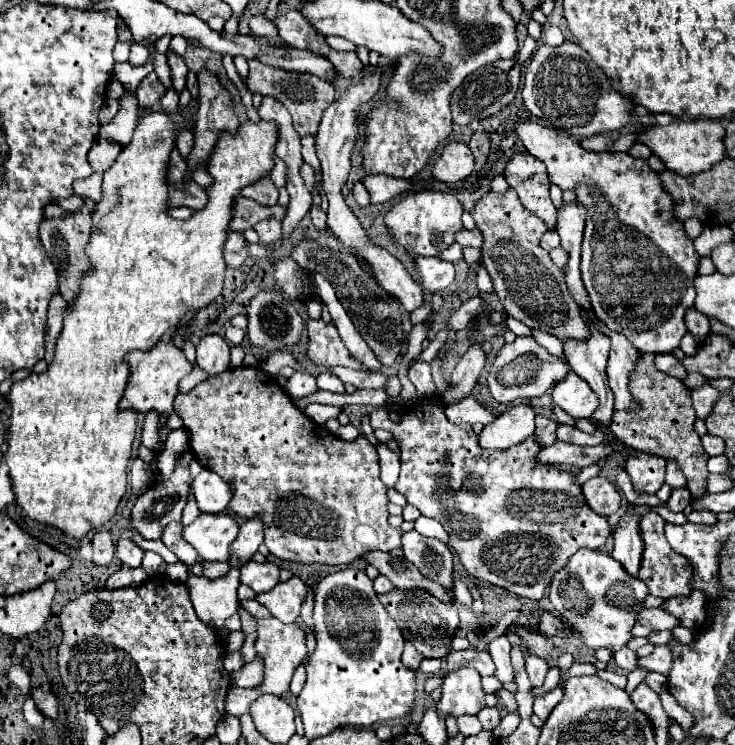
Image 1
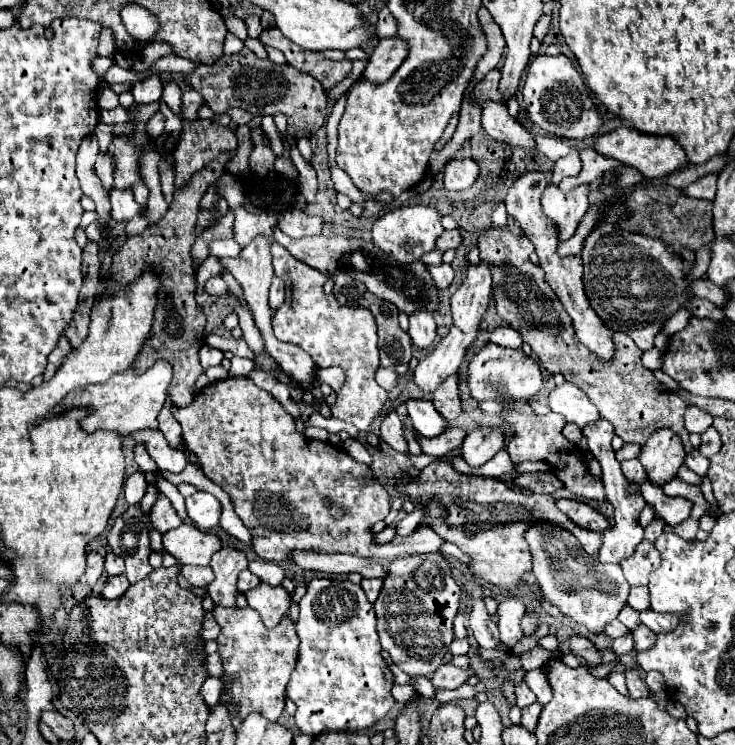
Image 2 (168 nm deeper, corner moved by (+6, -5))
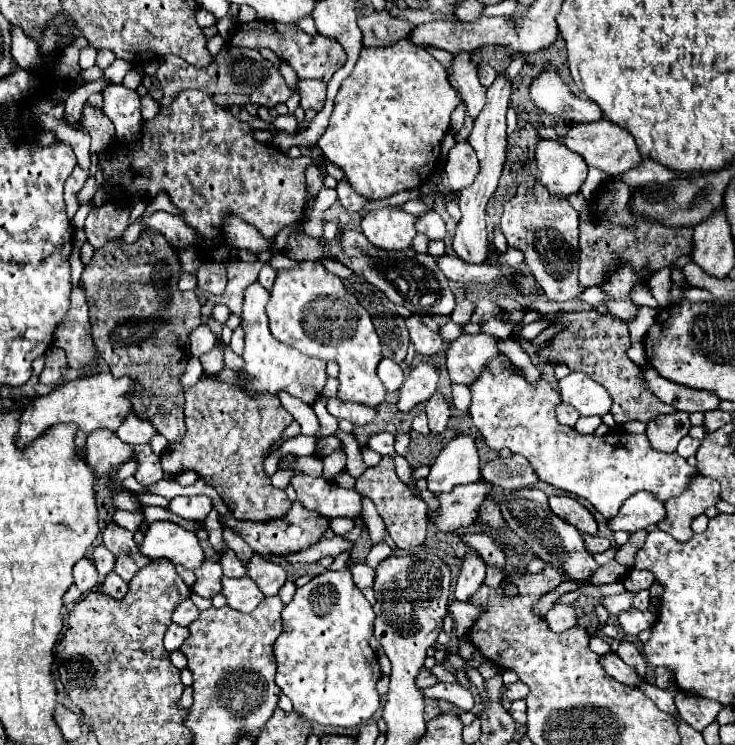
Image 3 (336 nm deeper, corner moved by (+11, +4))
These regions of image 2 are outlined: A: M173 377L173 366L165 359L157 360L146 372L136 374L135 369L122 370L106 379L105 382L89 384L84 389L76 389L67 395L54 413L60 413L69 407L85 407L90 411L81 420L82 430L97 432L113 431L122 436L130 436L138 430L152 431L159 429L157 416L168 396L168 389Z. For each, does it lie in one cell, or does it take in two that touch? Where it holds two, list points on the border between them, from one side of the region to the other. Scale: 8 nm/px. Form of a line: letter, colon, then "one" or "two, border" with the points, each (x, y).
A: one

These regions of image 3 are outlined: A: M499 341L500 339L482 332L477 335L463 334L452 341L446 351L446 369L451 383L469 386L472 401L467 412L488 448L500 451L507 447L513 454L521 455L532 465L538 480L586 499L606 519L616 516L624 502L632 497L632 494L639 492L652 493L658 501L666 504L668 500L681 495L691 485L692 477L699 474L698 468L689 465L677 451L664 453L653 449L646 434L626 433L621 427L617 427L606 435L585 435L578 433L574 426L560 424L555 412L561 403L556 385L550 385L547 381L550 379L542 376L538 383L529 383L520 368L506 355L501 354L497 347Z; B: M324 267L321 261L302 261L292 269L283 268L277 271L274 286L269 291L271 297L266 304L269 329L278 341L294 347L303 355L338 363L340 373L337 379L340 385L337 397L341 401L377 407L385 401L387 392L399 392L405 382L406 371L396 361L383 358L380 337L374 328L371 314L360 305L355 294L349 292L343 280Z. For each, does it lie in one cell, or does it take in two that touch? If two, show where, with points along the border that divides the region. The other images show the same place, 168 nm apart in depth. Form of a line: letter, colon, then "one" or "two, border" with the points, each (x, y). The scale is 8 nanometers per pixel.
A: two, border (500, 354), (493, 356), (486, 363), (486, 368), (468, 385)
B: two, border (383, 358), (377, 364), (376, 374), (386, 392)

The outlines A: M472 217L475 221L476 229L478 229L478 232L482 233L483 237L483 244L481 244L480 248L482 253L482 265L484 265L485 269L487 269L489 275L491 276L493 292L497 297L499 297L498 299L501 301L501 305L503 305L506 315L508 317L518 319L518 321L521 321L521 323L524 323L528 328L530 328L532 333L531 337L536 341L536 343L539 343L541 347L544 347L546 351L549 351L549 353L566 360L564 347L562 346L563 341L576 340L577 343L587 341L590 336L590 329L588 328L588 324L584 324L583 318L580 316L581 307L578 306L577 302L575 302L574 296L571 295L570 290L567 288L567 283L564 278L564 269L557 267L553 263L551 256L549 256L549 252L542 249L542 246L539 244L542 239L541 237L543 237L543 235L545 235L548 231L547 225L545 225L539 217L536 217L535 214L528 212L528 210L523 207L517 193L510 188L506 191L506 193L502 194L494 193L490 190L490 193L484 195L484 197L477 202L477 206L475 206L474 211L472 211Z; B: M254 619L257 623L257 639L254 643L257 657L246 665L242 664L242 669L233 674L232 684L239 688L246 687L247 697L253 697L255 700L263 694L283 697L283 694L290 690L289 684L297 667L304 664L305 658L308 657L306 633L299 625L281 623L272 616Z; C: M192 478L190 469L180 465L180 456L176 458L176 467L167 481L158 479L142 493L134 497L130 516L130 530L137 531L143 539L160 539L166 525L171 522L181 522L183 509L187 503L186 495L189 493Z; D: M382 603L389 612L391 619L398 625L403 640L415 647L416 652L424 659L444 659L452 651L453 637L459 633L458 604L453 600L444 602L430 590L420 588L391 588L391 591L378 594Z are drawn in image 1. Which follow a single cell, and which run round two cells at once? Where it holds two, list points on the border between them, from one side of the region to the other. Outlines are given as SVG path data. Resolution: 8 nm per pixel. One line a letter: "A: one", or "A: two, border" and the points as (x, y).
A: two, border (530, 329), (538, 328), (545, 330), (562, 342)
B: two, border (257, 657), (262, 663), (262, 679), (255, 686), (247, 688)
C: one
D: one

